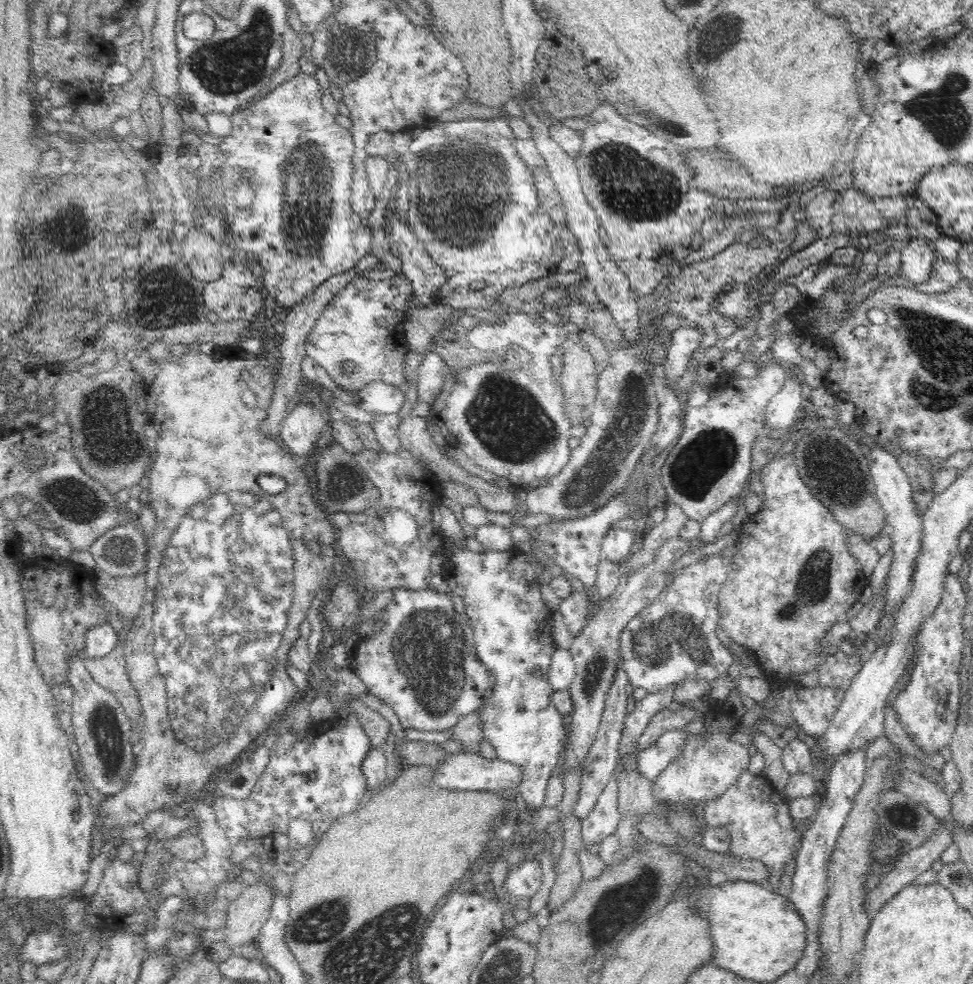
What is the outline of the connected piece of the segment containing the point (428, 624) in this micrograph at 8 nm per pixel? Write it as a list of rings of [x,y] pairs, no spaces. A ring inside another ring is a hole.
[[[433,586],[423,590],[398,588],[382,610],[381,622],[382,627],[376,620],[376,634],[361,640],[349,655],[350,669],[362,679],[367,692],[378,696],[394,710],[404,729],[448,731],[460,718],[478,711],[488,702],[496,679],[478,659],[469,616],[458,613],[446,593],[440,594]]]

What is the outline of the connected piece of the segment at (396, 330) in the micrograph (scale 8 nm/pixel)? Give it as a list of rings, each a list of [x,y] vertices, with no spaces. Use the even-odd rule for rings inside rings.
[[[402,273],[382,281],[369,280],[365,274],[353,278],[339,293],[333,296],[324,307],[310,334],[307,334],[305,343],[307,356],[310,356],[316,361],[316,364],[322,366],[337,386],[342,387],[344,392],[350,394],[374,381],[405,387],[404,366],[406,366],[406,354],[410,350],[404,340],[403,325],[410,311],[408,302],[410,302],[410,296],[413,292],[412,283]],[[346,360],[354,362],[355,365],[350,373],[341,369],[340,364],[346,362]]]

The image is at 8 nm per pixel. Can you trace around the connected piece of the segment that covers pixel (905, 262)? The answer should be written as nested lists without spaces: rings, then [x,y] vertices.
[[[923,235],[910,240],[901,252],[901,271],[914,284],[924,284],[932,274],[934,242]]]

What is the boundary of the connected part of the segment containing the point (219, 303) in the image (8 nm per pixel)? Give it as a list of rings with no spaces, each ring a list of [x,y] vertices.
[[[242,260],[225,261],[222,276],[204,286],[203,301],[206,311],[215,312],[223,324],[239,323],[240,320],[255,323],[255,315],[261,313],[264,302],[256,276],[248,269],[248,263]]]

